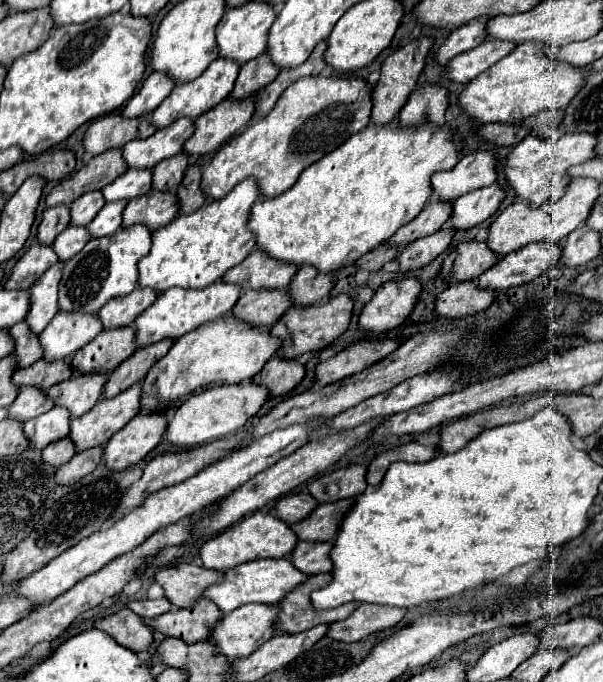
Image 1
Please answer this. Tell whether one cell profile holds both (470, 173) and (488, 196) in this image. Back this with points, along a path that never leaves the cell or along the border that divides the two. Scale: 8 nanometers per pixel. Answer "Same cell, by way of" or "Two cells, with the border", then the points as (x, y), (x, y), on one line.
Two cells, with the border (453, 202), (464, 193), (468, 193), (468, 191), (488, 187), (488, 185), (497, 182)

